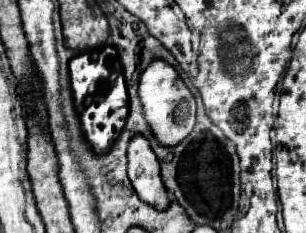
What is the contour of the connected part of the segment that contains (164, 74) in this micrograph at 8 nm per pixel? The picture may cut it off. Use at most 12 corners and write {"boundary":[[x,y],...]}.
{"boundary":[[174,66],[140,76],[146,122],[164,146],[194,128],[196,100]]}

